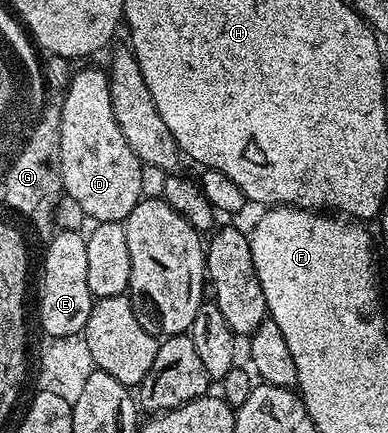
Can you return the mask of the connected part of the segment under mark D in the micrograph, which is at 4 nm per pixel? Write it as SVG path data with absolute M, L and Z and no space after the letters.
M85 67L82 71L74 70L72 72L69 88L65 90L65 100L59 109L59 118L61 120L61 136L59 137L59 149L61 150L60 167L64 194L73 197L80 208L83 209L83 213L97 219L99 223L120 223L124 221L131 213L131 209L135 209L135 205L141 202L143 198L141 193L141 168L143 164L140 159L135 157L131 145L127 145L127 137L123 137L123 133L119 129L119 121L115 121L115 109L111 109L109 76L102 68L100 71L97 67Z

